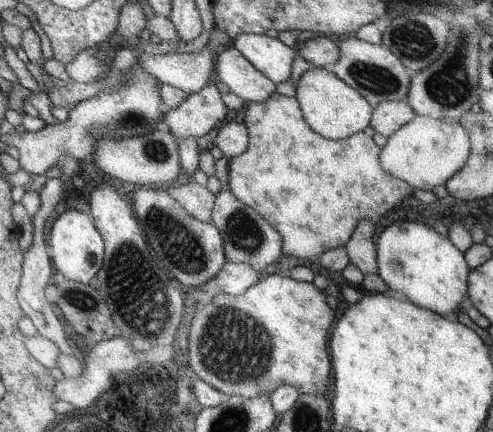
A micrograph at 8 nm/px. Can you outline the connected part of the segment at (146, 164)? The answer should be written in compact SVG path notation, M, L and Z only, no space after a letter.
M157 128L144 136L132 136L122 140L100 140L92 154L97 170L104 178L118 178L123 182L132 182L138 186L169 186L182 174L180 164L179 141L172 132Z

